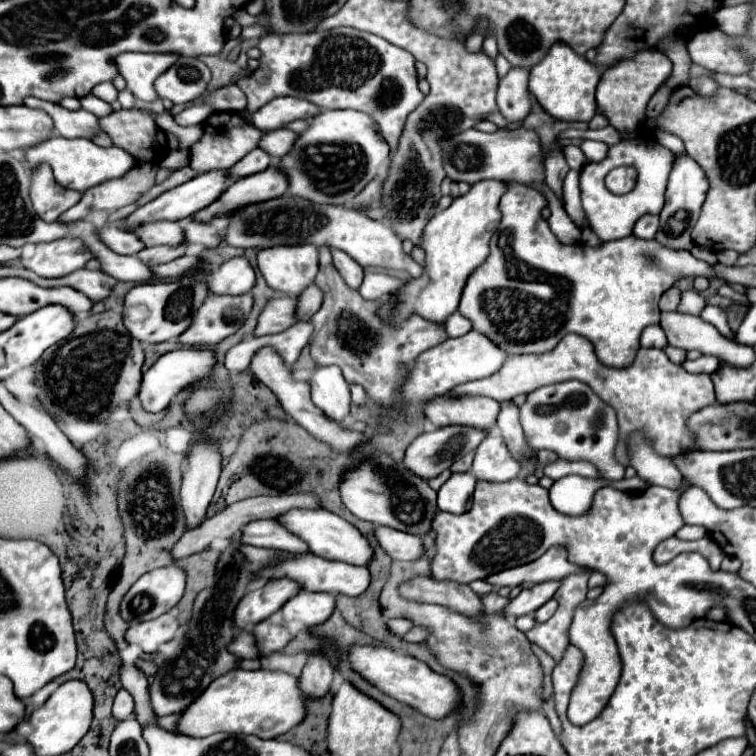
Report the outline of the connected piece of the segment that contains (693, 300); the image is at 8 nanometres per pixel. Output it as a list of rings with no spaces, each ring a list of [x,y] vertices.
[[[695,290],[681,292],[681,302],[677,306],[677,312],[681,312],[681,314],[699,314],[703,308],[705,308],[705,300],[699,292],[695,292]]]

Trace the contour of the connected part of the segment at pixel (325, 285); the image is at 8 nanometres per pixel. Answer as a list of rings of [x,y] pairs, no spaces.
[[[319,246],[319,274],[315,278],[315,286],[321,286],[321,292],[325,294],[323,298],[323,304],[319,308],[317,314],[313,314],[311,318],[311,324],[313,324],[313,336],[311,336],[311,356],[317,364],[321,366],[329,366],[329,364],[337,364],[341,370],[343,370],[343,376],[345,380],[351,384],[351,382],[357,382],[365,388],[365,392],[379,404],[383,406],[389,406],[393,410],[399,408],[399,402],[397,400],[397,386],[403,382],[403,378],[407,376],[407,372],[411,370],[413,366],[413,360],[437,346],[439,342],[443,342],[447,338],[445,334],[445,326],[435,326],[433,322],[429,320],[421,320],[421,316],[413,316],[409,320],[405,320],[399,328],[393,330],[393,326],[387,326],[385,322],[381,322],[381,318],[375,314],[375,308],[377,304],[371,302],[371,300],[363,300],[359,294],[355,294],[355,290],[351,290],[339,276],[339,272],[335,270],[335,266],[331,264],[331,248],[329,246]]]

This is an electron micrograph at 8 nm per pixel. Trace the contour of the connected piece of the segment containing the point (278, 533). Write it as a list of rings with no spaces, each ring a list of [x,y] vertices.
[[[277,520],[249,522],[243,528],[241,542],[251,546],[261,546],[261,548],[279,548],[287,552],[309,552],[307,542],[301,542],[301,538],[289,534],[289,530],[285,530],[285,526],[281,526],[281,522]]]

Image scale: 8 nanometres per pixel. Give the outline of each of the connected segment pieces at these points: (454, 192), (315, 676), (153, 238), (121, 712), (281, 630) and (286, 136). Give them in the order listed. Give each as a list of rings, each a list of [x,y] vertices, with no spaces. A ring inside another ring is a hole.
[[[445,178],[443,184],[441,184],[443,194],[445,194],[445,196],[451,196],[451,198],[457,198],[457,196],[467,194],[469,188],[471,188],[469,184],[465,184],[465,182],[453,182],[453,180],[449,180],[449,178]]]
[[[311,652],[305,664],[299,684],[307,696],[325,696],[331,690],[335,668],[325,652]]]
[[[183,222],[141,224],[135,234],[145,242],[145,246],[179,246],[185,242]]]
[[[121,688],[121,690],[117,692],[117,696],[115,696],[113,716],[115,716],[117,720],[125,720],[125,718],[129,718],[129,716],[133,714],[133,706],[135,706],[133,696],[131,696],[125,688]]]
[[[263,620],[255,626],[255,638],[257,638],[257,646],[261,650],[263,656],[285,648],[291,640],[293,640],[293,632],[289,632],[287,626],[271,622],[271,620]]]
[[[287,128],[271,130],[271,132],[263,134],[263,138],[259,142],[259,148],[265,150],[273,158],[281,158],[293,148],[295,138],[297,138],[297,134],[293,130],[287,130]]]

